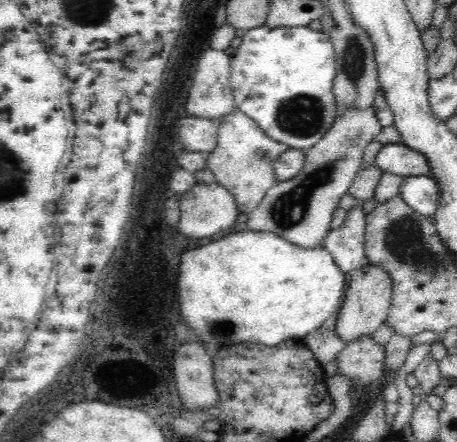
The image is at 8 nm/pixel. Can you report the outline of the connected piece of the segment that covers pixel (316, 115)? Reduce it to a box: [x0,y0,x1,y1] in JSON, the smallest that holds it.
[230,26,339,151]

